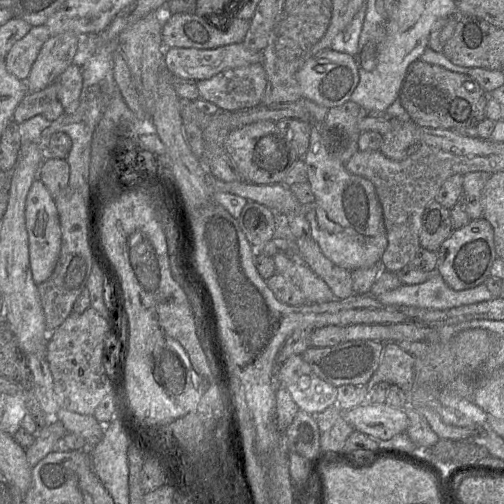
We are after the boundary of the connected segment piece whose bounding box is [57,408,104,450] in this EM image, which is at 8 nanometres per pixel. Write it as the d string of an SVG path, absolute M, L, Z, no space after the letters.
M60 408L57 419L63 424L67 433L73 433L85 439L87 450L94 447L104 435L104 426L93 415L81 415Z

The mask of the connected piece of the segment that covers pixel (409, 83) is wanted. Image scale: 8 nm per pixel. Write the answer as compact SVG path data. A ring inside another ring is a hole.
M421 59L409 65L399 94L402 107L417 126L443 130L477 126L486 118L488 98L489 94L471 76Z

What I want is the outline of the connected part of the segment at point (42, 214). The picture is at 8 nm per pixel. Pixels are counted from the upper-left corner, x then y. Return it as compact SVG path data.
M39 178L33 181L26 198L25 225L28 234L32 278L35 284L39 285L51 276L61 249L61 229L55 201Z

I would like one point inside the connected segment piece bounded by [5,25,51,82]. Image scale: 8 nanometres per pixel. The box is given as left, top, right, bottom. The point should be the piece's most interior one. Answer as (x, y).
(19, 61)

